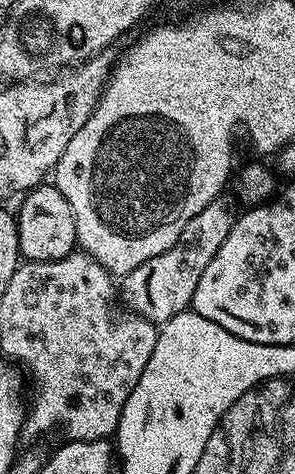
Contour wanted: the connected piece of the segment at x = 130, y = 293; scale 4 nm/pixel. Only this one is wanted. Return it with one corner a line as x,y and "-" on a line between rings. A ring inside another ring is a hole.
221,202
208,204
179,234
179,238
163,254
143,262
135,270
131,270
120,281
119,288
123,293
124,303
128,311
154,322
164,322
172,316
178,316
192,305
195,286
199,286
199,278
203,278
203,270
207,270
207,262
215,258
219,246
227,238
235,216
221,205

